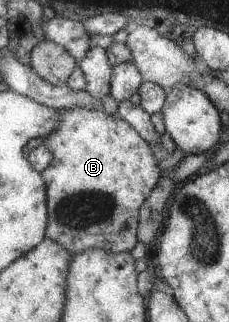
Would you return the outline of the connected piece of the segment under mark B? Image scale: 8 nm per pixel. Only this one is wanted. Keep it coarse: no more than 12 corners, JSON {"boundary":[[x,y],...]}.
{"boundary":[[58,109],[45,238],[131,252],[162,171],[103,109]]}

